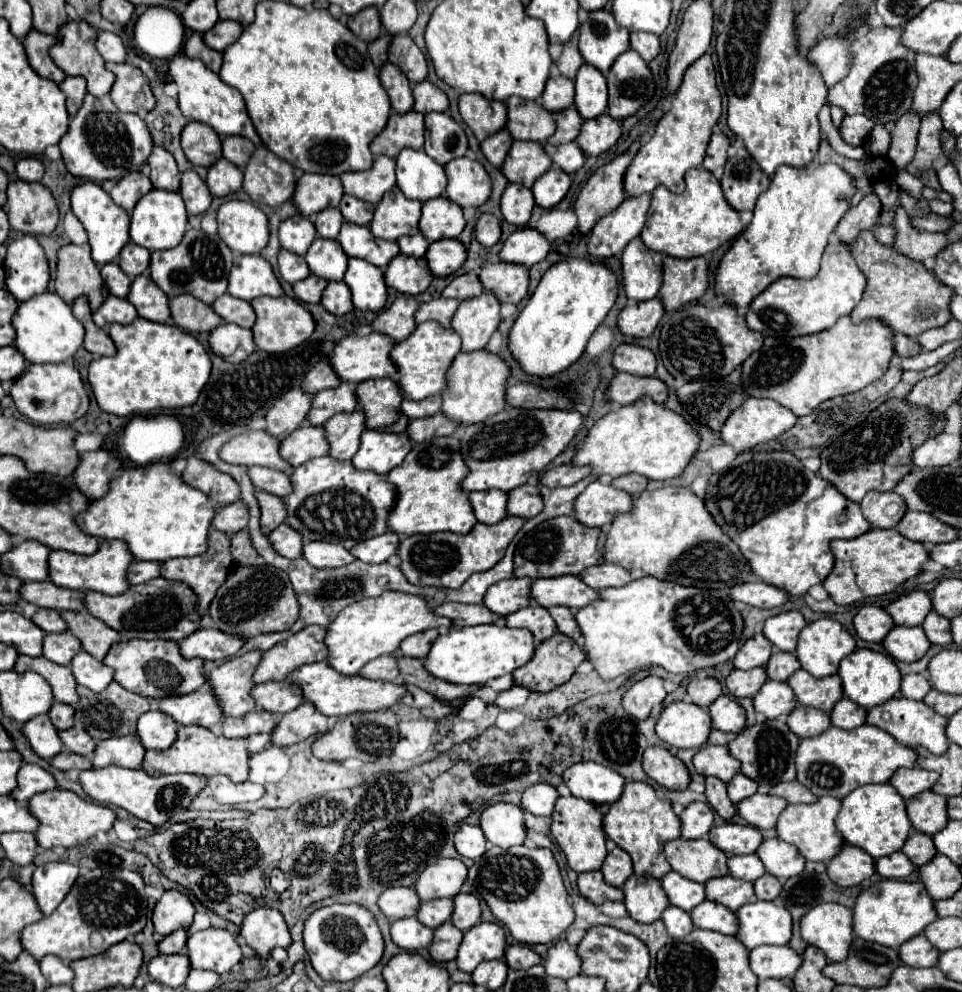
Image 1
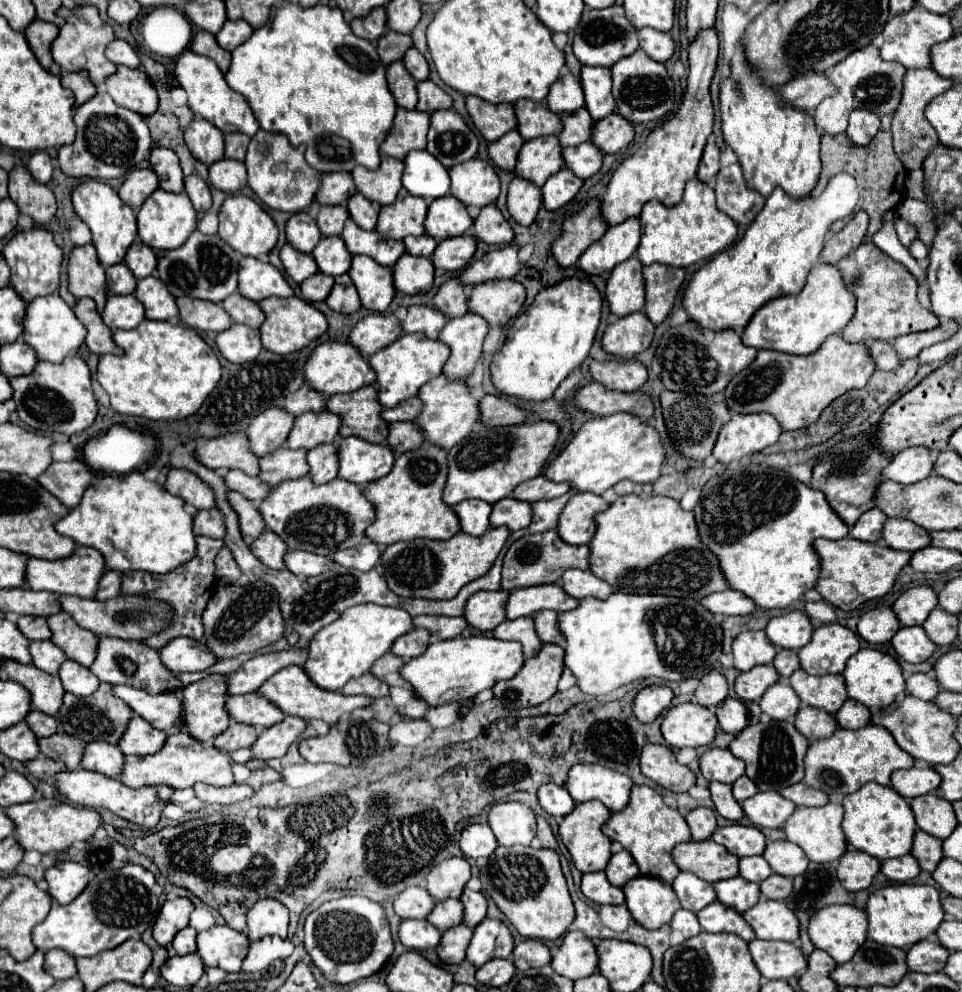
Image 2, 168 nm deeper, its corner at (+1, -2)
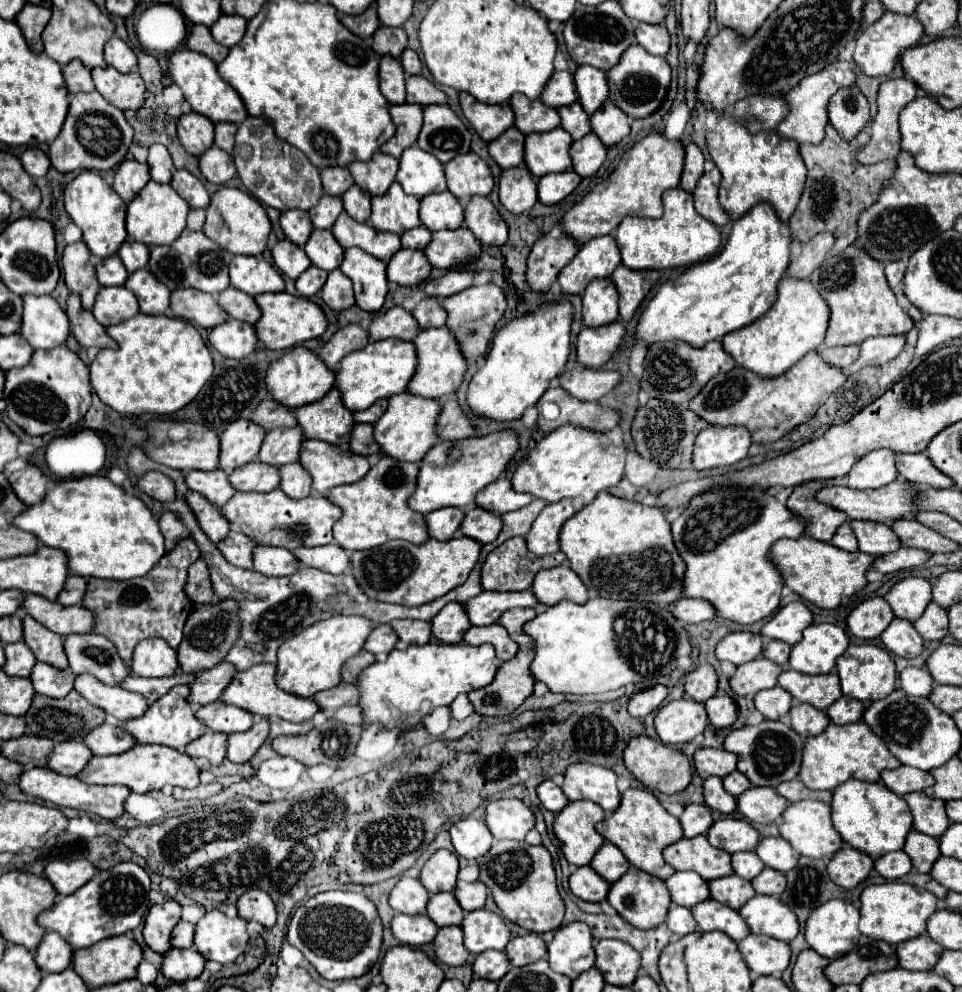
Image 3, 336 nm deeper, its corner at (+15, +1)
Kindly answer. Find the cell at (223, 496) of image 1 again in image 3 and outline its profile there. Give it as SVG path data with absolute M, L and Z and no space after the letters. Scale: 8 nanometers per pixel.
M149 471L139 479L139 489L153 499L171 503L175 499L175 483L161 471Z

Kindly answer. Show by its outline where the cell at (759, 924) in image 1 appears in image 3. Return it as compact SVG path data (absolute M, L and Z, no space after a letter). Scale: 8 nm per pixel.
M755 895L739 909L739 913L755 935L767 935L789 943L799 931L795 913L777 897Z

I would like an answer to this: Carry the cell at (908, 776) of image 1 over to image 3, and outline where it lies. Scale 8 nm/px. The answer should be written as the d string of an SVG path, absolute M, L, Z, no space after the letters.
M901 765L897 769L885 769L881 773L881 781L895 793L895 795L905 795L913 791L923 791L933 785L933 777L927 771L915 769Z

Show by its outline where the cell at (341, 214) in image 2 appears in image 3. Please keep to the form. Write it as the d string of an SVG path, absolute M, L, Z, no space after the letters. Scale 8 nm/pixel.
M323 195L319 203L313 209L309 209L309 217L315 229L331 229L341 211L343 211L343 205L339 197Z

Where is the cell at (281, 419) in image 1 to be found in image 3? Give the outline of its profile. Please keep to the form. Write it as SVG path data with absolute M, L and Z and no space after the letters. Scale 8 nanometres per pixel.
M249 419L233 421L221 435L221 467L223 471L233 471L249 461L257 459L265 429Z

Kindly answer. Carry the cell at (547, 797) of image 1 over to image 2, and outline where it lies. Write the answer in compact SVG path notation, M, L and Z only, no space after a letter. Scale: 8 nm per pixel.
M545 784L545 786L541 786L539 792L537 792L537 796L539 796L541 808L547 814L557 816L557 818L567 816L575 808L575 802L573 802L571 794L567 792L567 788L557 786L557 784Z

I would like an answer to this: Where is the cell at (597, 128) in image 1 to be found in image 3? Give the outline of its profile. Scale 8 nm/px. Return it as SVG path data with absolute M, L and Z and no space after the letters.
M605 103L597 113L591 115L591 129L605 147L615 145L625 135L629 135L629 131L631 131L629 125L631 125L629 117L625 117L625 113L621 113L621 109L617 109L617 105Z

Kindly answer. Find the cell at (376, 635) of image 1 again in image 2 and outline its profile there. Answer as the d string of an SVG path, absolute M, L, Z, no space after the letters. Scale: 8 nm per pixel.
M377 604L351 606L333 624L325 626L311 638L303 670L315 686L337 692L351 678L367 674L371 664L389 652L391 644L409 630L413 630L411 616L401 608L385 608Z

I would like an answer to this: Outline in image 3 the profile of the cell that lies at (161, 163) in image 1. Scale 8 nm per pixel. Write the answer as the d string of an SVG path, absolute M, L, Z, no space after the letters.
M151 145L149 147L149 157L147 157L147 165L149 165L149 175L153 181L157 183L169 183L171 181L171 157L169 151L165 149L165 145Z

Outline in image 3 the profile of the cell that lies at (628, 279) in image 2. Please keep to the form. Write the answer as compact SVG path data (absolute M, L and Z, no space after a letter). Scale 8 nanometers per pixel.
M611 277L593 279L583 293L583 321L589 327L599 327L617 319L617 287Z

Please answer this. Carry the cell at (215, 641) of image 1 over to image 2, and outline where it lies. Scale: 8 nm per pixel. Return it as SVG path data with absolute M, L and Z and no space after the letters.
M173 638L167 646L159 650L163 666L171 672L201 672L211 668L217 660L205 642L195 642L191 638Z

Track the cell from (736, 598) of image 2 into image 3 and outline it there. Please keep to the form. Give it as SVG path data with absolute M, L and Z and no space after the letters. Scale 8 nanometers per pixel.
M683 597L681 601L669 605L673 615L685 623L701 623L715 617L715 607L709 605L709 601L695 599L695 597Z

